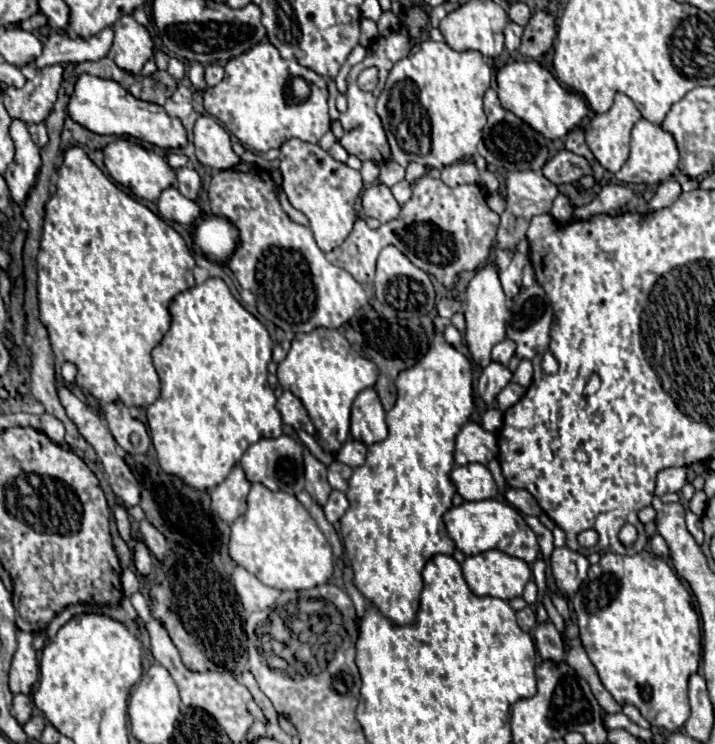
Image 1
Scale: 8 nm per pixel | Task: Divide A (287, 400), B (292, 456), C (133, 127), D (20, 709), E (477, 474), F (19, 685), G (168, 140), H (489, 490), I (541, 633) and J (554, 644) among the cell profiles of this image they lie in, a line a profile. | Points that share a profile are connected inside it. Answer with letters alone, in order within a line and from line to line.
A
B
C G
D
E H
F
I J

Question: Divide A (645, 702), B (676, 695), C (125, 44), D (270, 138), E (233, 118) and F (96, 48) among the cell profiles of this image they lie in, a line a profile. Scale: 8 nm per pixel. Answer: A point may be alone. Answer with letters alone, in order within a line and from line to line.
A B
C
D E
F

